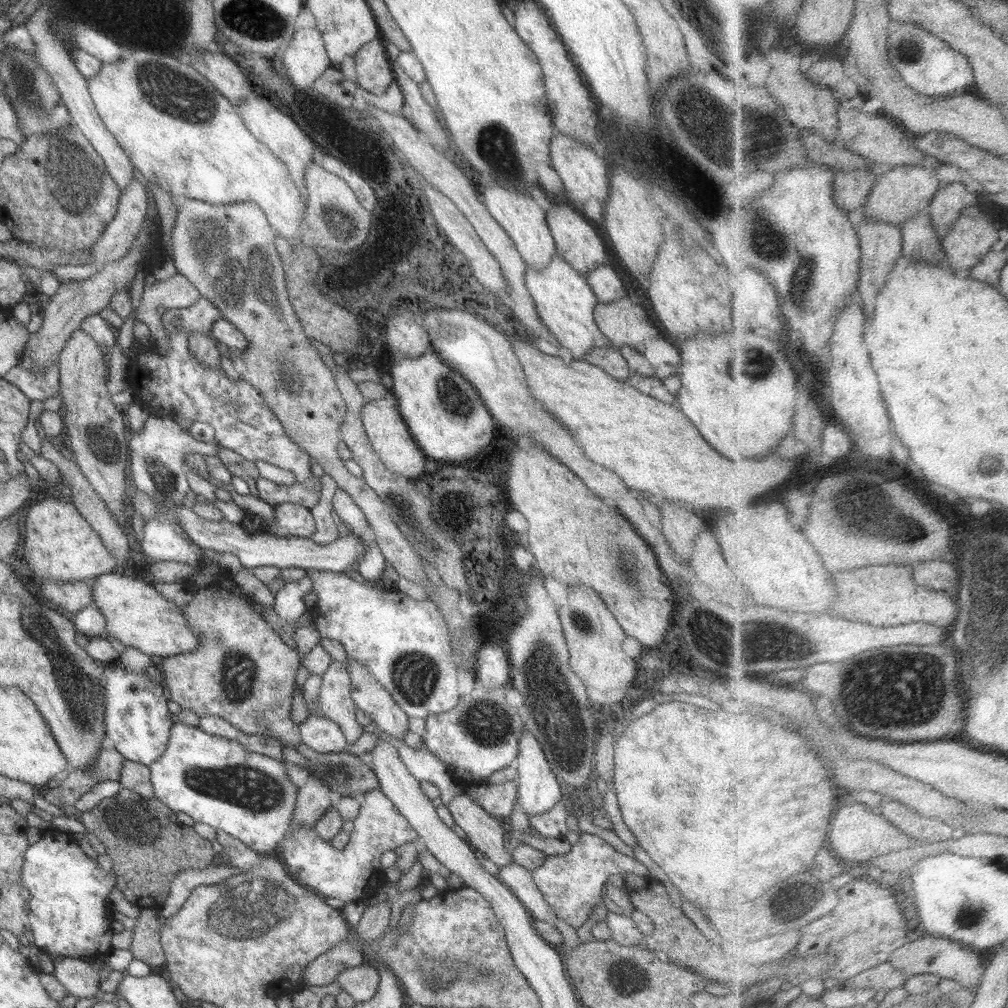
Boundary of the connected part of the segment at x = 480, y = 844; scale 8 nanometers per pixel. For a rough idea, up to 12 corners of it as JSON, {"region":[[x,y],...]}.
{"region":[[468,793],[447,806],[466,842],[500,869],[513,864],[502,821]]}

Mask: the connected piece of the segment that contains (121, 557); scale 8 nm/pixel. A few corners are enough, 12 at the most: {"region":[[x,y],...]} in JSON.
{"region":[[41,438],[42,458],[68,482],[72,503],[123,565],[132,538],[90,487],[81,468]]}

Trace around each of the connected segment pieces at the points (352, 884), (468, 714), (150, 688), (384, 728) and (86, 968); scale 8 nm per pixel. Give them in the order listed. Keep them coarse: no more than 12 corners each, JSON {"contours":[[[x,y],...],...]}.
{"contours":[[[379,788],[361,794],[350,843],[313,825],[276,851],[302,887],[345,904],[382,878],[384,852],[419,841]],[[502,688],[426,717],[425,748],[463,782],[515,765],[525,729]],[[106,664],[108,746],[150,766],[168,747],[163,683]],[[360,662],[346,668],[355,706],[393,742],[410,717]],[[82,958],[54,960],[70,996],[101,998],[101,972]]]}

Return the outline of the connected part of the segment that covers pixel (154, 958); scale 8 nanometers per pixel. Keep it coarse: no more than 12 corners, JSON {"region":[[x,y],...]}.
{"region":[[140,909],[129,951],[149,967],[164,966],[161,915]]}

